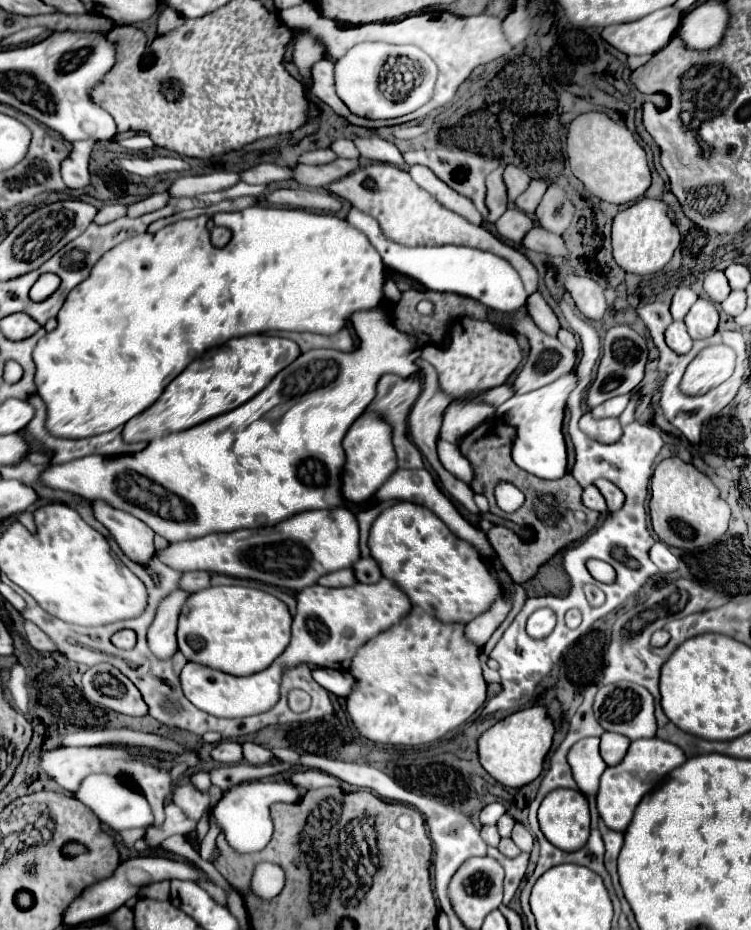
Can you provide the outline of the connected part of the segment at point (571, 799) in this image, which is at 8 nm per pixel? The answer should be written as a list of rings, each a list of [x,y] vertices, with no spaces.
[[[554,789],[550,791],[538,809],[538,821],[540,829],[554,843],[554,847],[564,851],[578,851],[586,845],[590,835],[590,811],[586,795],[582,795],[578,789]]]

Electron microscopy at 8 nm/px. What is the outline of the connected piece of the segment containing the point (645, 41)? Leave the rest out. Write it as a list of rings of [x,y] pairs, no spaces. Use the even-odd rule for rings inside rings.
[[[664,7],[644,19],[606,27],[602,31],[602,39],[624,55],[654,55],[668,45],[678,25],[678,11],[674,7]]]

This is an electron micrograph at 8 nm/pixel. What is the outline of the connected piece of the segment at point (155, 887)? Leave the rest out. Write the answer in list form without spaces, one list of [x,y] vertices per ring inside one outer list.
[[[170,881],[150,883],[140,893],[140,897],[150,897],[150,899],[168,899],[168,895],[170,895]]]

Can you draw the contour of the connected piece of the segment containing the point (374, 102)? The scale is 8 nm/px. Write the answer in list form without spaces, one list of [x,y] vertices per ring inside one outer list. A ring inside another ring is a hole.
[[[358,43],[334,65],[338,97],[354,115],[368,119],[392,119],[416,111],[432,97],[436,63],[414,45]]]

